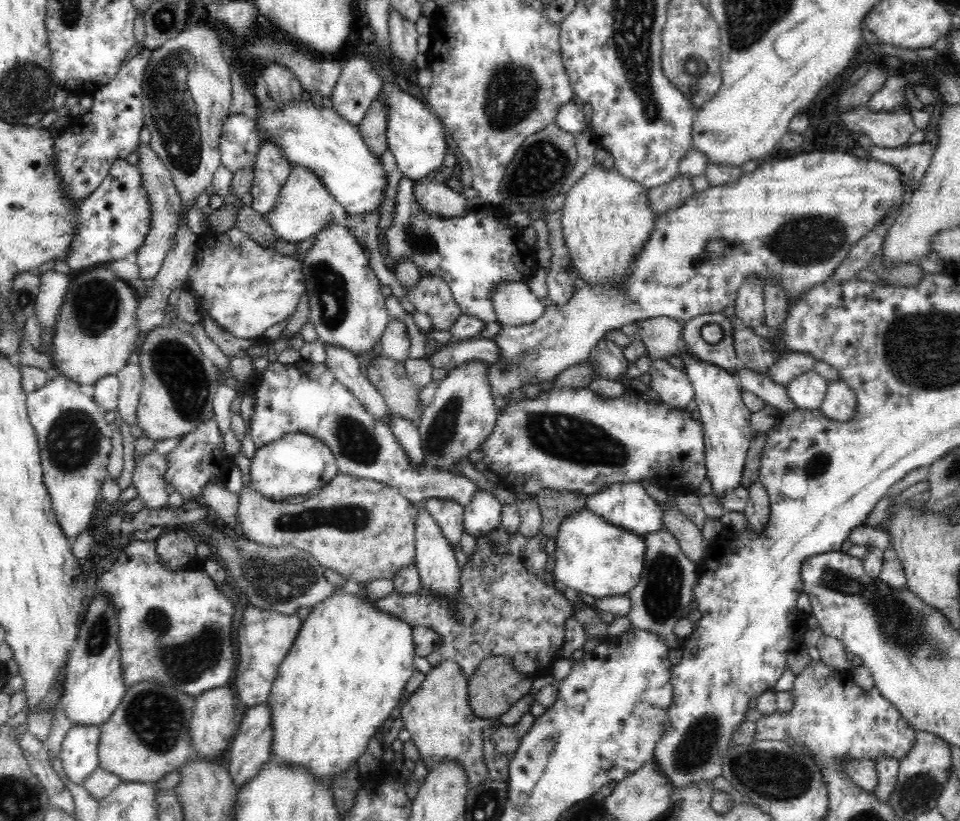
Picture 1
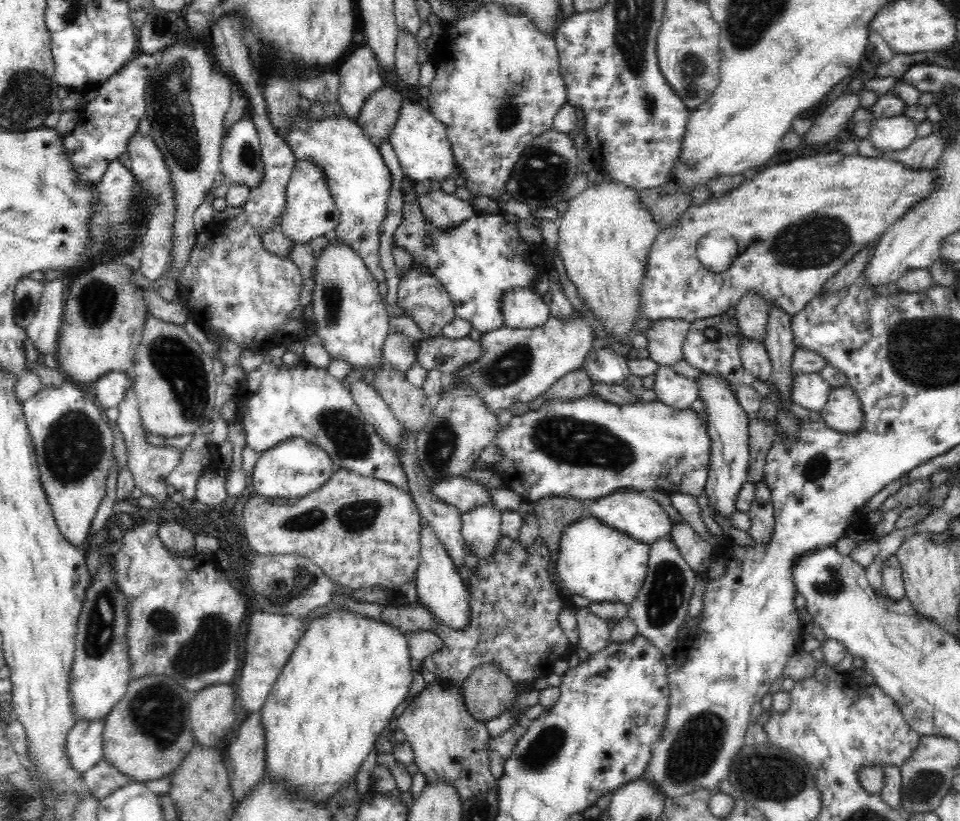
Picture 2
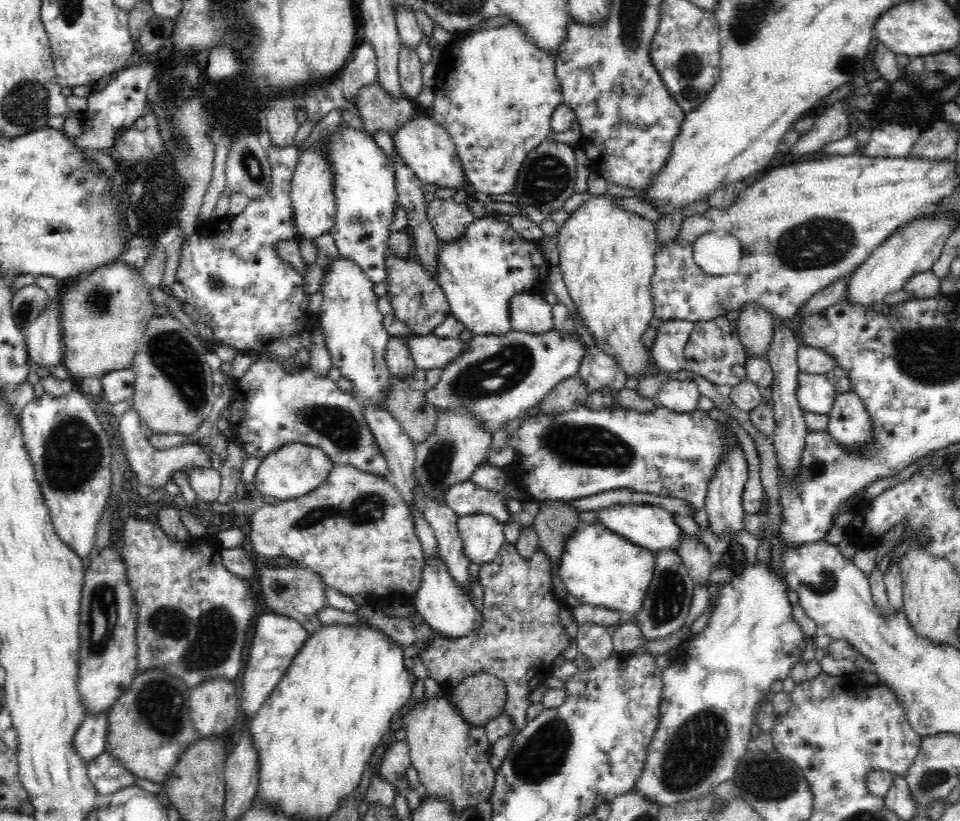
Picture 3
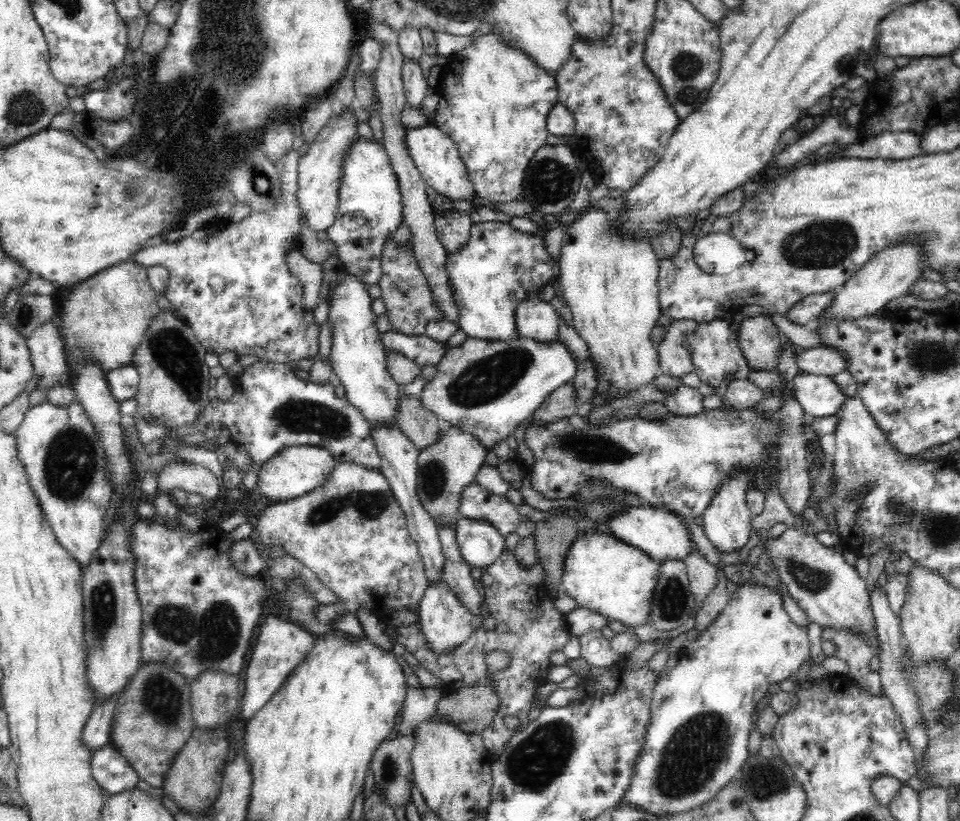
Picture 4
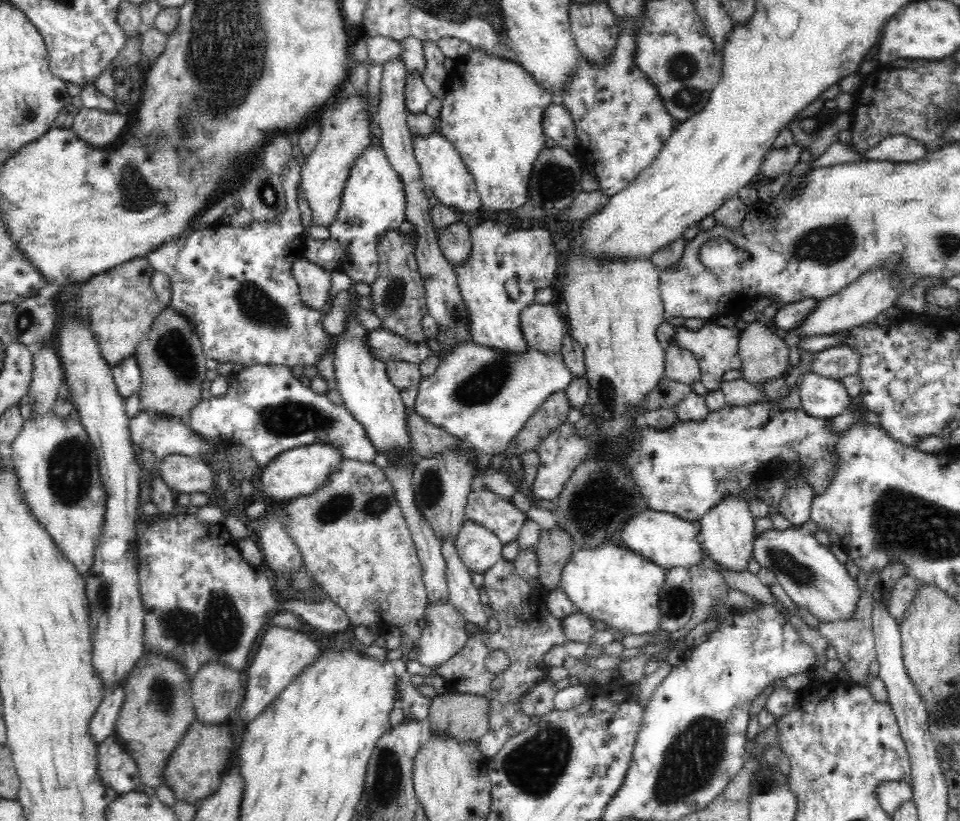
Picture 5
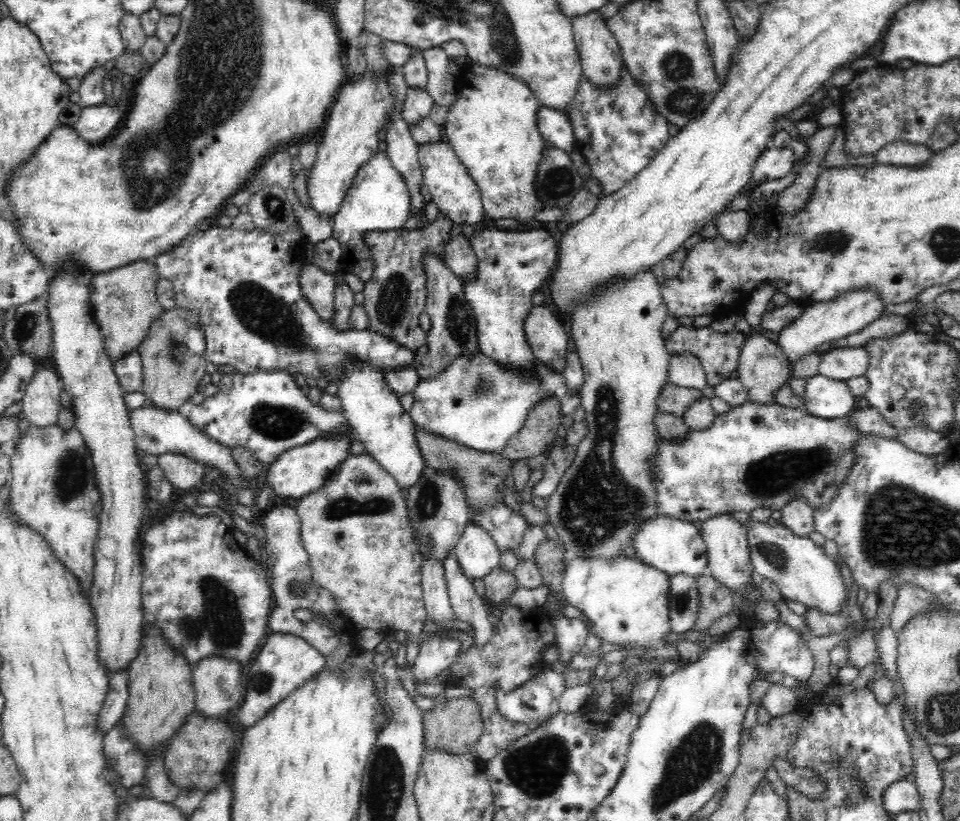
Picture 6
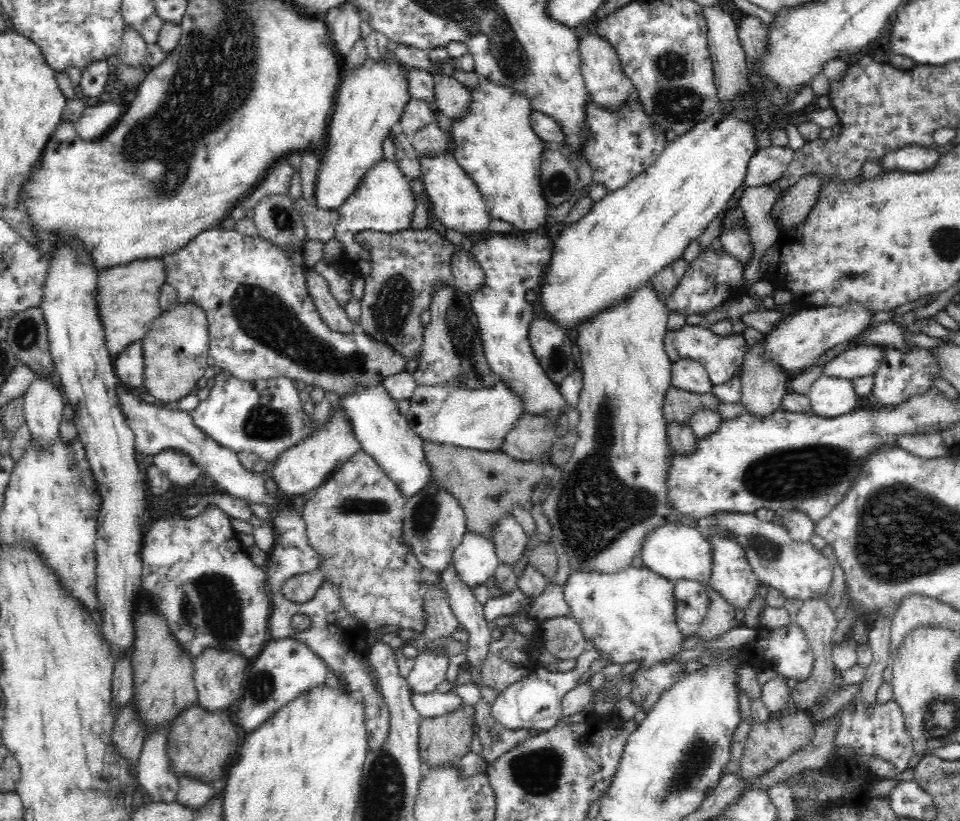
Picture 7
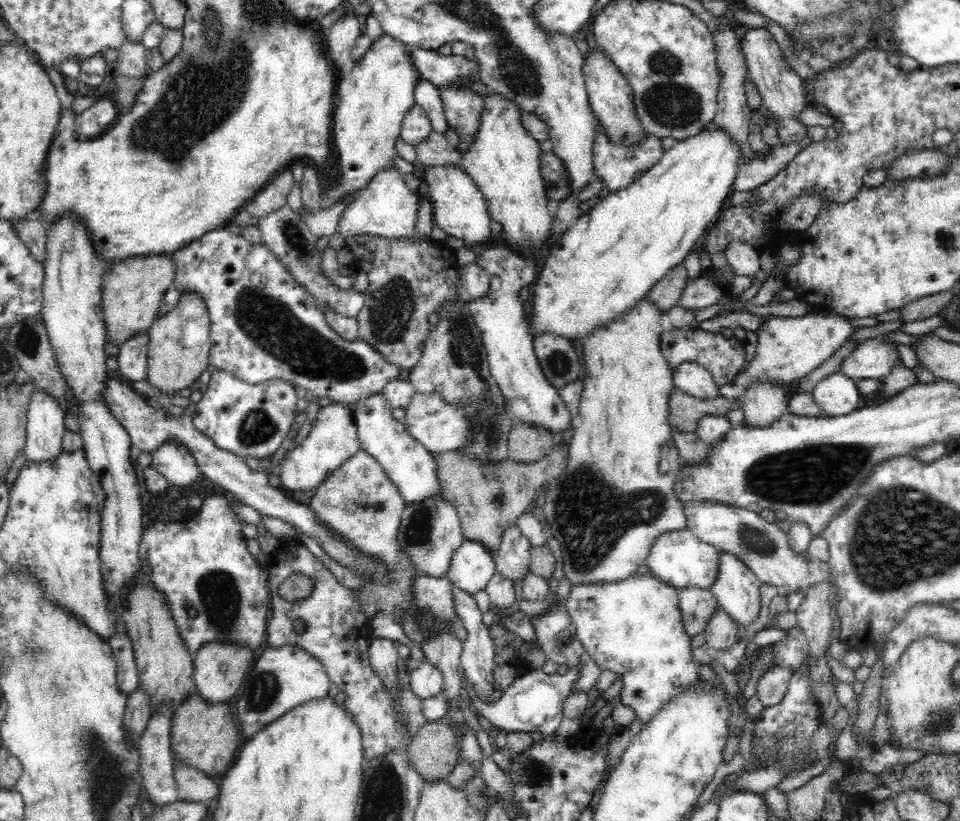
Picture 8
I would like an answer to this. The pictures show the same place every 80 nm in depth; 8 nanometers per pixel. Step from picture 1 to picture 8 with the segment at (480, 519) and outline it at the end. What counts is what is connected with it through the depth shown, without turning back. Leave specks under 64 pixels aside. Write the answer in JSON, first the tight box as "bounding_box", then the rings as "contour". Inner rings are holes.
{"bounding_box":[446,540,495,596],"contour":[[[464,540],[451,558],[446,577],[452,586],[474,596],[480,590],[485,590],[495,573],[493,559],[484,545]]]}

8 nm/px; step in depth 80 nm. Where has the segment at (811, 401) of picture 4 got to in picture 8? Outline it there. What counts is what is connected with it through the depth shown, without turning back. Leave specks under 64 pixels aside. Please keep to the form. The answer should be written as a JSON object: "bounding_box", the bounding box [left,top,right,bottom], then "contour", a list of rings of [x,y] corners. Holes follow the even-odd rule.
{"bounding_box":[811,373,860,416],"contour":[[[834,373],[823,378],[811,394],[826,416],[850,414],[860,406],[857,381],[844,373]]]}

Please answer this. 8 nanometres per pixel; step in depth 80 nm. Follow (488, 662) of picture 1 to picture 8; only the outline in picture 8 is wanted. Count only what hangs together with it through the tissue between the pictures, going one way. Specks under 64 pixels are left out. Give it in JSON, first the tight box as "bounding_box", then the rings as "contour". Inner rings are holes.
{"bounding_box":[407,720,459,782],"contour":[[[446,720],[427,722],[407,748],[408,763],[422,782],[446,781],[456,766],[459,736]]]}

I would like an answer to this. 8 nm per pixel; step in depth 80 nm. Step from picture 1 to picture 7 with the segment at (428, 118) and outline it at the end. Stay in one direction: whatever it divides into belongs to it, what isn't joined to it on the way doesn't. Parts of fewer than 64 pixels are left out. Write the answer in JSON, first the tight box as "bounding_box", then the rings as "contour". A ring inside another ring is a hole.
{"bounding_box":[420,151,491,240],"contour":[[[452,151],[437,157],[420,157],[421,181],[430,200],[431,216],[440,221],[447,230],[467,235],[471,240],[479,239],[489,234],[491,219],[486,209],[486,203],[476,187],[476,183],[458,164]]]}

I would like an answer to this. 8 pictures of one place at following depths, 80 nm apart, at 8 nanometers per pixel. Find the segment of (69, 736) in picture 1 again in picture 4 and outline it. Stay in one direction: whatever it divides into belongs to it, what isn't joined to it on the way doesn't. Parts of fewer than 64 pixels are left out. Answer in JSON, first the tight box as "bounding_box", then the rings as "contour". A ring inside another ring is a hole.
{"bounding_box":[82,694,121,752],"contour":[[[114,694],[110,699],[98,705],[86,721],[82,741],[94,752],[110,743],[114,712],[118,708],[121,694]]]}

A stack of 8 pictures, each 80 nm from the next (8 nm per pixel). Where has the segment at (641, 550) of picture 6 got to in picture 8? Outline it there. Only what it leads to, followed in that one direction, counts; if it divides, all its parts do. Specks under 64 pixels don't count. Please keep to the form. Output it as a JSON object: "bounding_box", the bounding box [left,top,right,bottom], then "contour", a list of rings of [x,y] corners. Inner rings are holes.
{"bounding_box":[646,528,720,591],"contour":[[[687,528],[658,537],[655,544],[652,545],[646,565],[651,570],[650,574],[676,590],[700,587],[702,590],[710,591],[719,573],[720,557],[718,549],[698,541],[692,531]]]}

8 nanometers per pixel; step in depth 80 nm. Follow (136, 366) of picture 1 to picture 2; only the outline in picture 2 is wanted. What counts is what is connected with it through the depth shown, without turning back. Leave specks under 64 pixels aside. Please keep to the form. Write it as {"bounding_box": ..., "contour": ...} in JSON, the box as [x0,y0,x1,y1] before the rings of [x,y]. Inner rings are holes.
{"bounding_box":[116,387,183,504],"contour":[[[130,387],[118,405],[119,417],[116,425],[122,432],[127,451],[127,467],[134,476],[135,486],[140,488],[144,494],[153,496],[163,504],[169,495],[166,493],[167,479],[171,472],[178,466],[179,457],[183,453],[182,448],[171,446],[157,447],[146,441],[146,430],[143,428],[141,416],[139,415],[138,401],[134,395],[134,387]]]}

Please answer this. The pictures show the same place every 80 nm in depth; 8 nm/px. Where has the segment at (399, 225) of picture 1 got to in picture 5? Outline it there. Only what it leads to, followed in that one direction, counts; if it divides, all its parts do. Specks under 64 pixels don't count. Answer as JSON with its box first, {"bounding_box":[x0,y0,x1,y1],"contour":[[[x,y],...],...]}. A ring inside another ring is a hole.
{"bounding_box":[455,217,562,355],"contour":[[[488,217],[483,222],[480,222],[478,226],[469,230],[470,239],[472,243],[472,258],[455,268],[456,275],[458,275],[458,286],[469,308],[470,315],[470,335],[472,335],[472,341],[482,347],[488,349],[494,349],[494,351],[500,351],[502,353],[514,353],[516,355],[523,355],[529,348],[525,342],[522,328],[520,313],[527,306],[530,306],[534,300],[534,294],[540,290],[540,288],[549,287],[552,284],[552,280],[556,277],[556,270],[558,270],[558,256],[562,253],[561,247],[555,244],[553,236],[545,229],[537,230],[523,230],[515,229],[509,220],[493,217]],[[512,280],[518,285],[520,292],[518,299],[510,299],[508,293],[506,293],[506,282]]]}

